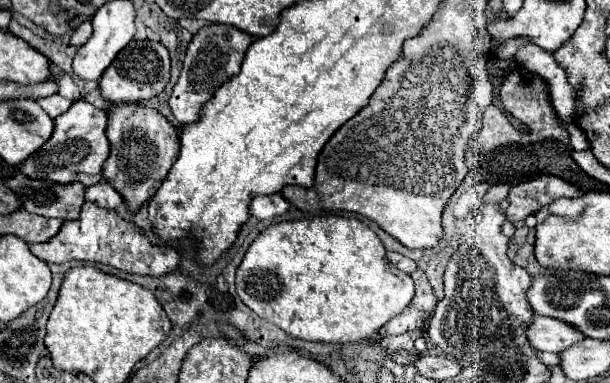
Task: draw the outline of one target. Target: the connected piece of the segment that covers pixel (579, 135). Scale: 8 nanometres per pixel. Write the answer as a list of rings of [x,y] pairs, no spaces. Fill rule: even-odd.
[[[564,122],[564,126],[568,128],[568,132],[572,132],[572,138],[574,138],[572,148],[574,148],[574,150],[586,150],[586,148],[588,148],[588,140],[586,140],[584,132],[582,132],[580,128],[576,128],[574,124],[566,124],[566,122]]]

